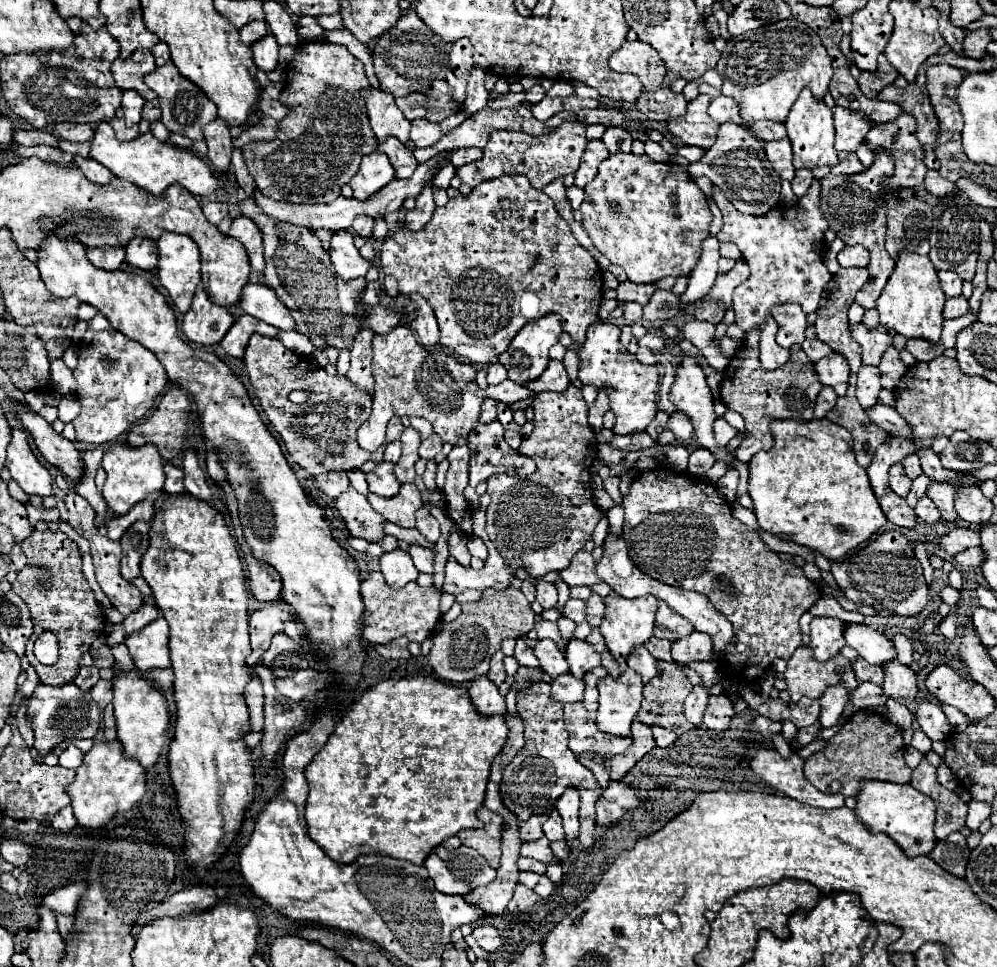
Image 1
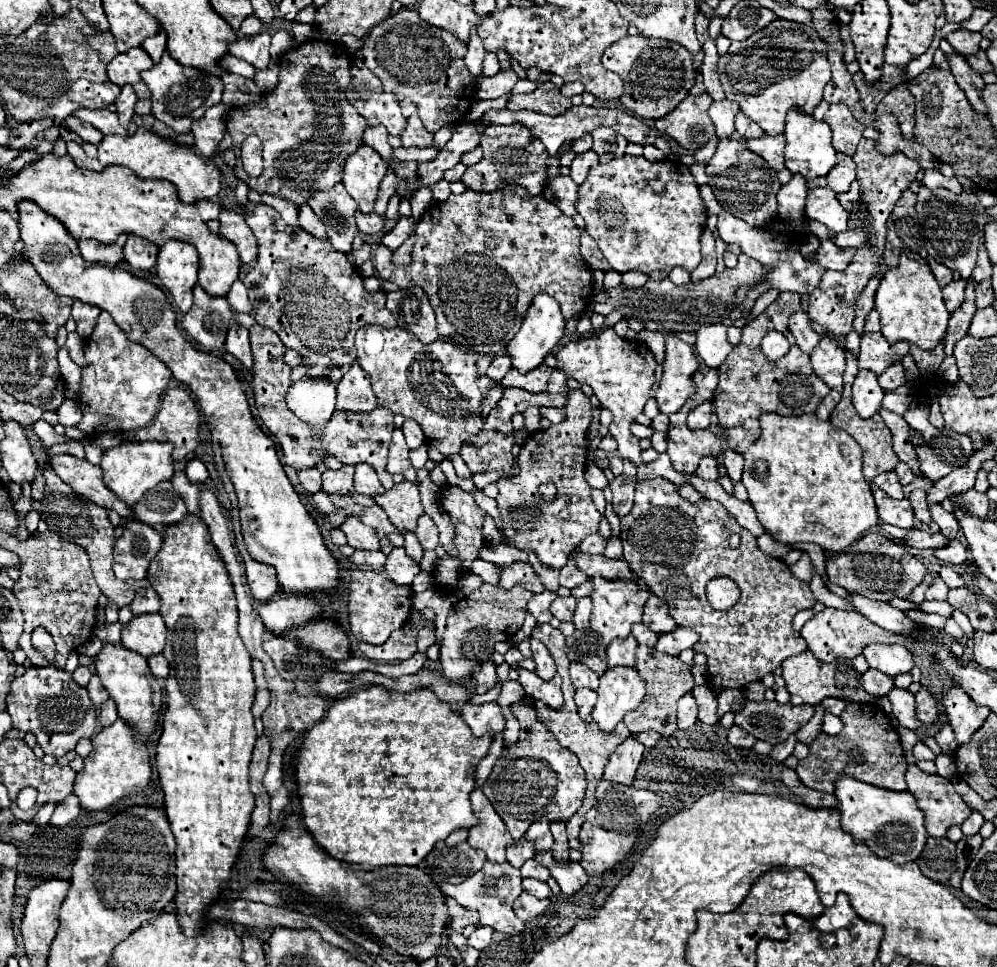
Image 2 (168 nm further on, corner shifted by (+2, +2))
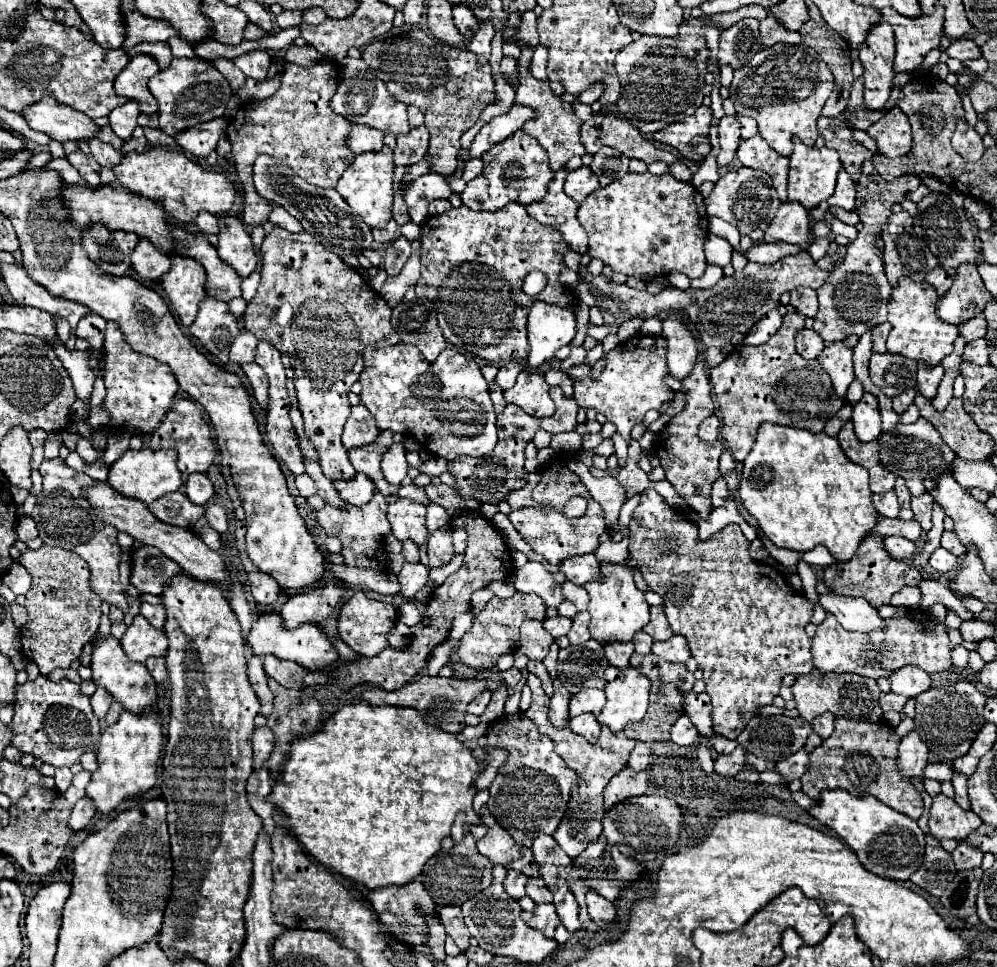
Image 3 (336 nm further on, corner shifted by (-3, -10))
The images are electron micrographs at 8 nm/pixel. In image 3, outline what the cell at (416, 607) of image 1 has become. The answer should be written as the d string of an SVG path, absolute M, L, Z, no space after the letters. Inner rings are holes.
M356 591L340 609L340 617L338 617L338 631L340 631L340 639L356 653L364 655L364 657L374 657L380 651L384 651L388 647L388 633L394 627L398 619L398 611L392 603L384 603L378 599L368 597L366 591Z

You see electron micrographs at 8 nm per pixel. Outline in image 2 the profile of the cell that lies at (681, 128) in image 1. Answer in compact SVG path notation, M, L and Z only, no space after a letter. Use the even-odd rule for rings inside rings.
M709 93L703 95L687 95L671 113L655 121L655 127L673 137L685 149L699 149L709 139L715 137L715 125L707 113L713 103Z

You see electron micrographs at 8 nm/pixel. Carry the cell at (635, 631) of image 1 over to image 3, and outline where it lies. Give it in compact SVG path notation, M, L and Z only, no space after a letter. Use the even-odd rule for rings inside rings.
M600 563L604 581L594 581L586 583L584 589L590 595L590 605L588 613L592 617L590 621L590 635L598 643L608 643L608 641L620 641L628 643L632 637L642 631L648 621L650 621L650 605L644 599L644 593L634 585L632 571L626 569L622 563Z

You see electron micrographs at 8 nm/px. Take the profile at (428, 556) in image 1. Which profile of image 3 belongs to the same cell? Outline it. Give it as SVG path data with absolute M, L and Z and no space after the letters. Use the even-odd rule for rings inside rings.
M404 541L402 543L402 555L406 557L408 563L418 563L420 557L418 557L418 545L412 543L412 541Z

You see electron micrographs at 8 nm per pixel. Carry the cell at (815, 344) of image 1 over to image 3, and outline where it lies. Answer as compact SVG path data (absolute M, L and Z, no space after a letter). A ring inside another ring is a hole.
M804 327L796 333L796 351L804 359L816 359L824 347L824 339L820 339L820 335L814 329Z

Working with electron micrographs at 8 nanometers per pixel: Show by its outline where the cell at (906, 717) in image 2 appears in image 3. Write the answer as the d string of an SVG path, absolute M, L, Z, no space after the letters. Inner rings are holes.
M914 729L900 739L898 769L906 779L922 777L922 769L926 763L928 763L928 747Z

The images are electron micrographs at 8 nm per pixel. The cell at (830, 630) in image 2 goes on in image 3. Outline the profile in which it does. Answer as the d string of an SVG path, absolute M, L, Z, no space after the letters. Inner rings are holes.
M900 613L886 623L886 631L868 635L868 633L852 633L840 627L834 615L826 615L822 625L812 639L812 659L814 667L822 673L860 673L864 677L888 677L892 671L904 665L918 665L926 673L942 673L952 667L950 659L952 643L948 639L946 627L940 623L932 623L930 629L916 627L916 623Z

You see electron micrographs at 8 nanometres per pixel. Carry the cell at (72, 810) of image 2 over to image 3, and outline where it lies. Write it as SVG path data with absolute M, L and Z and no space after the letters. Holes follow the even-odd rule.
M84 797L84 799L80 799L80 801L74 805L72 815L70 815L70 821L68 821L68 827L72 827L72 831L80 831L80 829L84 829L84 827L90 823L92 817L94 817L92 803Z

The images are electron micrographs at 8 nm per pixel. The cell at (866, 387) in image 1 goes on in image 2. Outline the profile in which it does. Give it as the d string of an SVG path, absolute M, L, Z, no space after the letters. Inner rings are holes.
M859 371L853 383L853 407L863 419L869 419L875 415L883 401L883 391L877 383L877 375L871 375L871 371Z

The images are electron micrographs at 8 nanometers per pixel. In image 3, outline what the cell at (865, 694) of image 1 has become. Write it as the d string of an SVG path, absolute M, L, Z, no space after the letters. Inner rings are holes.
M820 715L820 717L816 717L814 721L812 721L812 725L814 725L814 731L822 737L822 739L828 739L830 735L832 735L832 731L834 731L834 715Z

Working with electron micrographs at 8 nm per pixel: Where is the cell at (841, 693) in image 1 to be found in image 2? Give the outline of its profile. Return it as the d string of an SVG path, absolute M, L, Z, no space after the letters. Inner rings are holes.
M815 709L815 715L811 717L811 721L809 723L805 723L803 727L799 727L799 731L795 733L795 737L797 737L797 741L799 743L805 743L805 745L809 745L819 733L821 733L821 721L823 721L823 713L825 711L819 711L819 709Z

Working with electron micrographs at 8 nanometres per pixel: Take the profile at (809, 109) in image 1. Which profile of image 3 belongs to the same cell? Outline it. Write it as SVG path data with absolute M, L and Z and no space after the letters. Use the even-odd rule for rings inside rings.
M802 141L794 143L794 151L790 155L790 173L788 173L788 199L800 201L806 209L816 207L820 201L828 199L834 193L836 175L840 171L840 157L838 151L828 147L804 145Z

